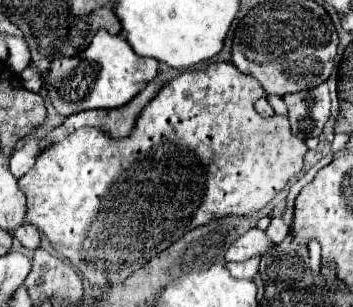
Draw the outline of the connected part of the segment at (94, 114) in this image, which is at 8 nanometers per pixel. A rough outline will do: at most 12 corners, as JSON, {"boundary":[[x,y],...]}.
{"boundary":[[159,78],[129,104],[71,114],[45,138],[59,142],[77,128],[99,128],[111,138],[131,132],[139,112],[159,92]]}

